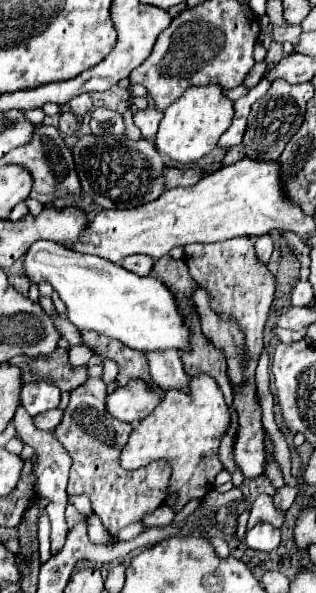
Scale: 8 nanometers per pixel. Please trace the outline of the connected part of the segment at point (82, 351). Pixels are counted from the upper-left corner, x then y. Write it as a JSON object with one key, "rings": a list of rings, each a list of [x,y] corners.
{"rings":[[[81,344],[81,346],[71,346],[71,350],[69,350],[69,362],[71,362],[73,366],[87,364],[91,356],[93,356],[93,350],[91,350],[87,344]]]}

